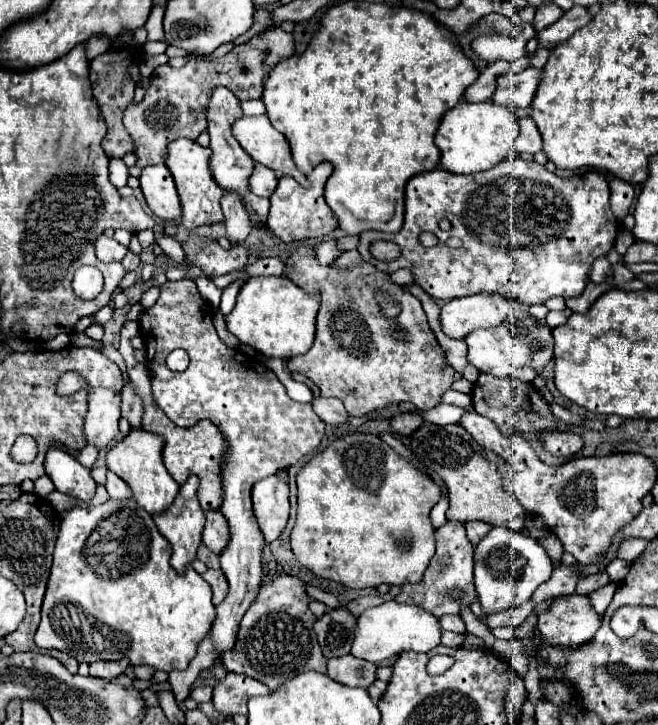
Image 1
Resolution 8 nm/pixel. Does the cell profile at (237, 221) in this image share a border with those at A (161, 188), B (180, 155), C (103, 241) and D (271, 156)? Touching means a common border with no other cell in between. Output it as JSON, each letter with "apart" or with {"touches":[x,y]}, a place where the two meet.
{"A":"apart","B":{"touches":[221,207]},"C":"apart","D":"apart"}

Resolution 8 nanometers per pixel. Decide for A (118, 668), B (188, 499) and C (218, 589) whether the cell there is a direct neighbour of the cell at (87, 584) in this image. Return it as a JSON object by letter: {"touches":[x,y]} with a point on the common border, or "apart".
{"A":{"touches":[112,660]},"B":{"touches":[171,547]},"C":{"touches":[210,589]}}

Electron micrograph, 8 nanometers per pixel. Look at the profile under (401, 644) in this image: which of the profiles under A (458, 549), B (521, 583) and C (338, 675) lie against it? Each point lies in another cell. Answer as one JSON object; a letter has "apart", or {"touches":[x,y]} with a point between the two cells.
{"A":{"touches":[417,605]},"B":"apart","C":{"touches":[363,659]}}

